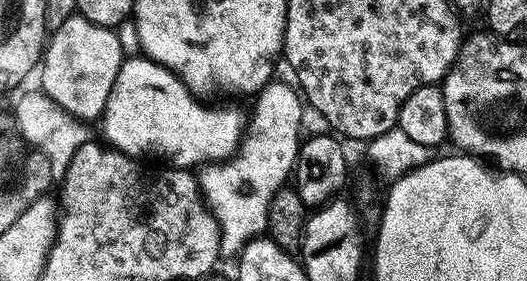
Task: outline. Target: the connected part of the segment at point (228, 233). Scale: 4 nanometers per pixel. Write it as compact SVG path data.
M270 82L261 89L260 92L256 93L255 99L252 101L253 104L253 117L248 117L247 123L244 125L244 135L241 137L240 145L235 154L230 155L228 158L222 159L220 162L209 162L200 169L199 172L199 187L201 189L202 197L209 209L212 212L213 217L217 219L217 225L221 231L221 255L222 257L230 258L236 257L242 252L245 247L252 242L252 240L258 239L269 227L269 203L275 193L280 188L286 187L287 181L285 180L294 175L295 165L297 163L297 151L301 149L301 141L303 139L303 133L301 133L301 104L303 108L303 100L299 95L298 89L294 87L292 83L289 84L277 84L278 82Z

